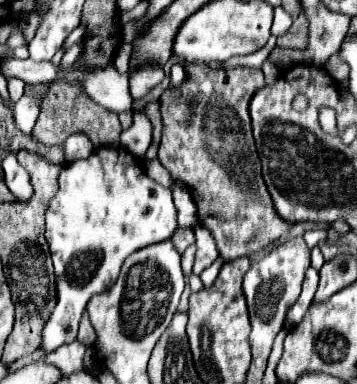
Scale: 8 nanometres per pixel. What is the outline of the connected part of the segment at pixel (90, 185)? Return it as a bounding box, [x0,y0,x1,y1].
[42,148,178,352]

